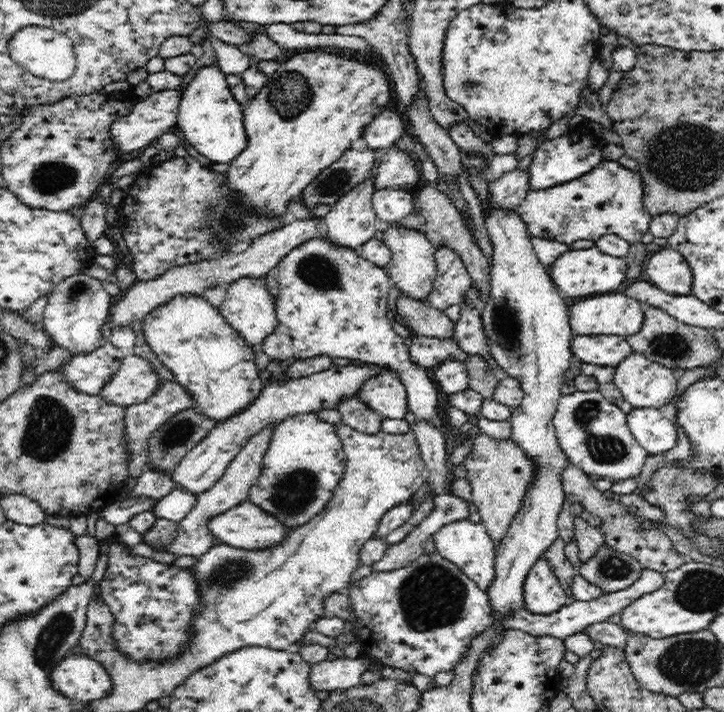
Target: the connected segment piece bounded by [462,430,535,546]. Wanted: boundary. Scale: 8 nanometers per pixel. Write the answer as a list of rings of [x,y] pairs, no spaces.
[[[476,430],[472,431],[471,437],[472,450],[462,465],[468,471],[466,479],[472,487],[472,502],[480,514],[481,524],[497,546],[506,536],[518,508],[522,507],[527,488],[535,478],[535,463],[530,462],[510,438],[497,441]]]

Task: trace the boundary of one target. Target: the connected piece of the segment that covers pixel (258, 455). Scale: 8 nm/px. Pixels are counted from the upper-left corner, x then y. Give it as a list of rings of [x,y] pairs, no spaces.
[[[272,423],[262,427],[260,432],[250,437],[250,440],[240,449],[240,453],[231,460],[226,473],[216,482],[210,489],[203,494],[198,495],[196,505],[187,516],[179,523],[179,534],[174,542],[170,542],[170,546],[154,547],[158,551],[171,552],[177,556],[196,556],[200,557],[210,547],[214,546],[216,537],[211,534],[208,523],[214,519],[216,514],[222,514],[224,510],[230,507],[244,503],[249,498],[250,486],[258,480],[262,471],[263,459],[266,455],[266,448],[270,446],[270,436],[272,428],[276,423]]]

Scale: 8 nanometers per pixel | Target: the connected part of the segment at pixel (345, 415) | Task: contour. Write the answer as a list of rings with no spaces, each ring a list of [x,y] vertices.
[[[358,395],[343,398],[335,404],[341,416],[341,423],[364,434],[376,434],[381,431],[382,416],[368,405],[358,401]]]

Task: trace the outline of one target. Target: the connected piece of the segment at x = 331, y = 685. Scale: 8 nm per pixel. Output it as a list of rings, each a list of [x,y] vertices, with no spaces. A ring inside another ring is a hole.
[[[338,657],[334,660],[322,660],[311,665],[309,683],[317,690],[346,690],[361,685],[360,676],[368,671],[366,658],[349,659]]]

